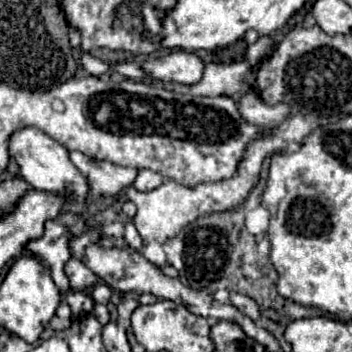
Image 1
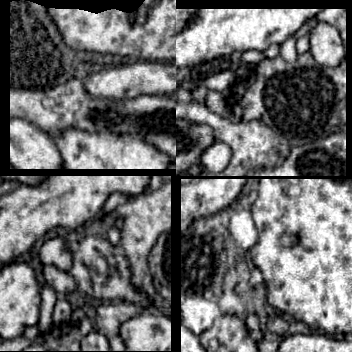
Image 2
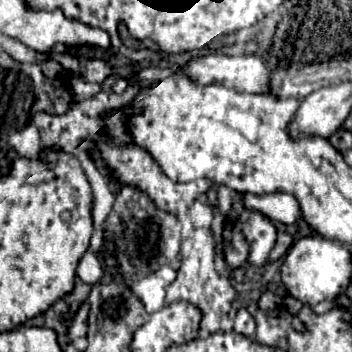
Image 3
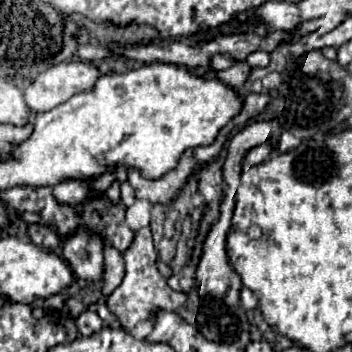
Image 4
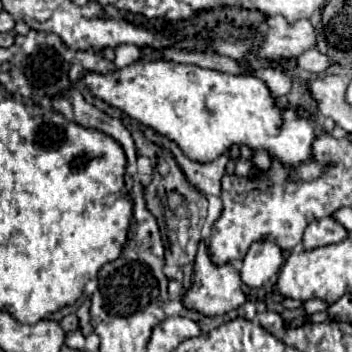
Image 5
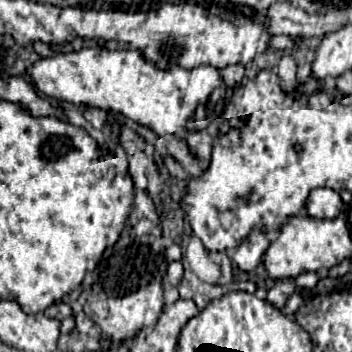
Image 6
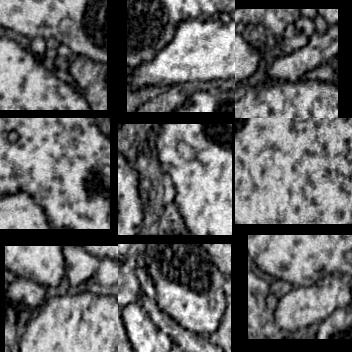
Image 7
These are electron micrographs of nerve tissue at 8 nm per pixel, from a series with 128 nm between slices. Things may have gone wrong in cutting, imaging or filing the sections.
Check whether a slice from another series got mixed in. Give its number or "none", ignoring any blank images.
none

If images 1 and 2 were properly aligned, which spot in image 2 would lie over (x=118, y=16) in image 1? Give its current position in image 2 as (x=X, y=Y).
(x=121, y=18)

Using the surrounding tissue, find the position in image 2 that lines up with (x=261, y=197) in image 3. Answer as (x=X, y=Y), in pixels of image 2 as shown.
(x=64, y=222)

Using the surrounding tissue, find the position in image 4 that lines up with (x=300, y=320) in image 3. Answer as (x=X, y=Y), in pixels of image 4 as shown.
(x=35, y=320)

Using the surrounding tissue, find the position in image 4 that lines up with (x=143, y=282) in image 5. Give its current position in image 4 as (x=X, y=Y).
(x=203, y=308)

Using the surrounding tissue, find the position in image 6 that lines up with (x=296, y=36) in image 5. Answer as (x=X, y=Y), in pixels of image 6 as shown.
(x=249, y=17)

